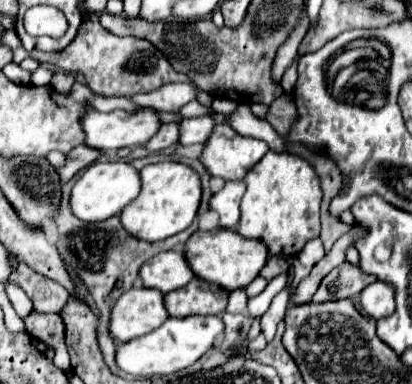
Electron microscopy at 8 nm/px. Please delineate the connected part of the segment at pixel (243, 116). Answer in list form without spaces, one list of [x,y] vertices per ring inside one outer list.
[[[237,105],[237,109],[229,113],[225,119],[237,133],[263,139],[273,151],[285,151],[285,141],[275,133],[275,129],[265,119],[257,119],[247,105]]]

